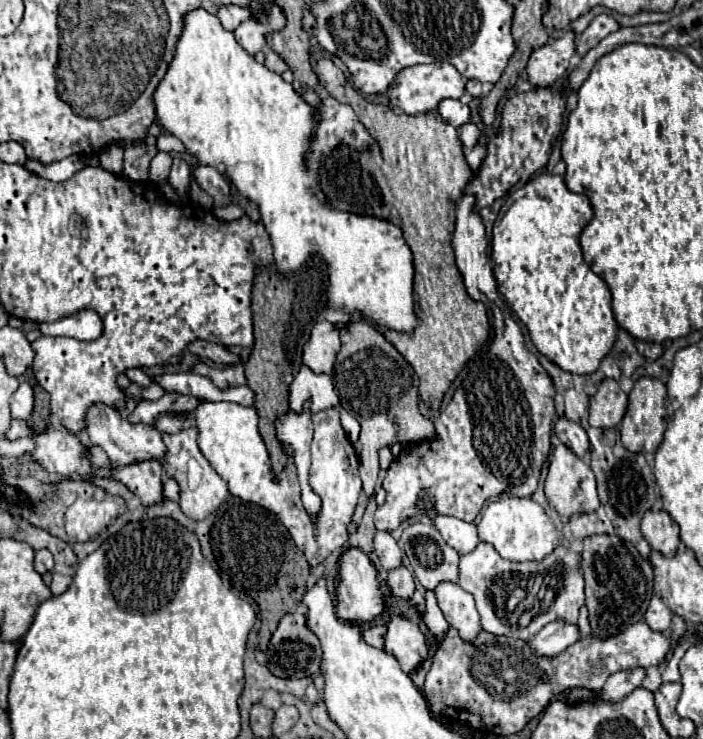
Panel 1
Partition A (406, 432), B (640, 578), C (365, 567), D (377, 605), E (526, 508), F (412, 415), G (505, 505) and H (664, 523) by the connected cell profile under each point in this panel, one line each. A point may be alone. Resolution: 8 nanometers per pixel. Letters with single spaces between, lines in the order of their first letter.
A F
B
C D
E G
H

